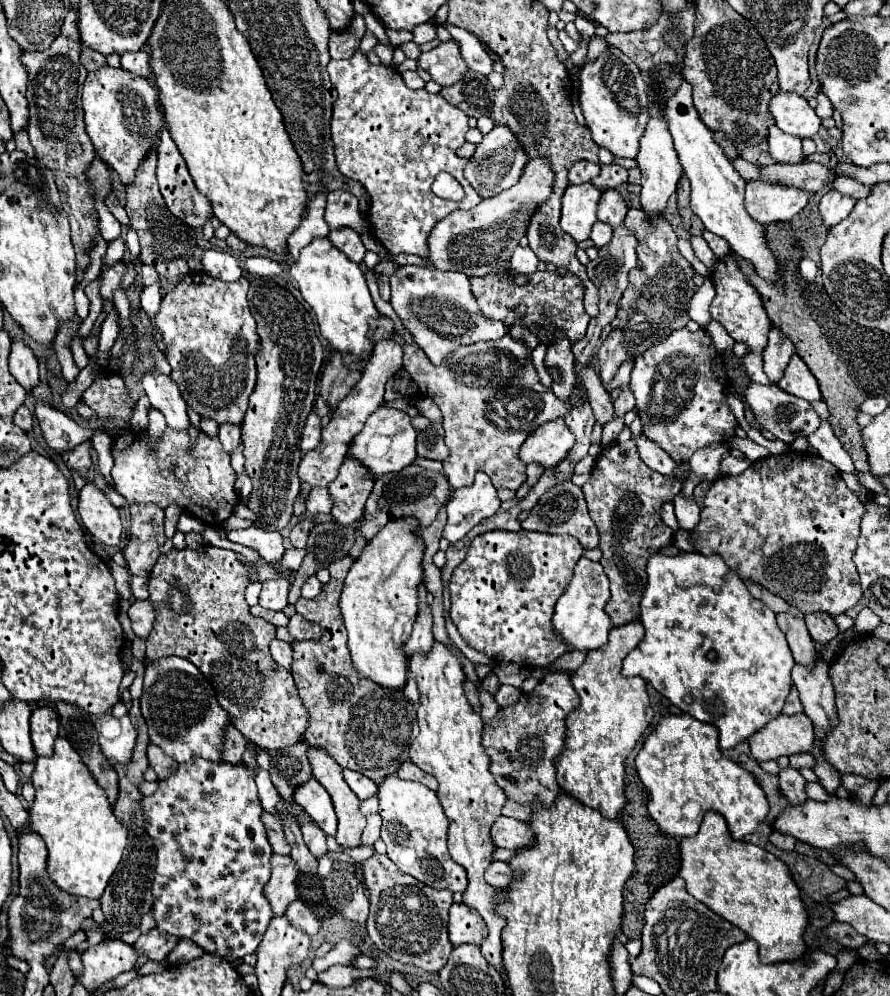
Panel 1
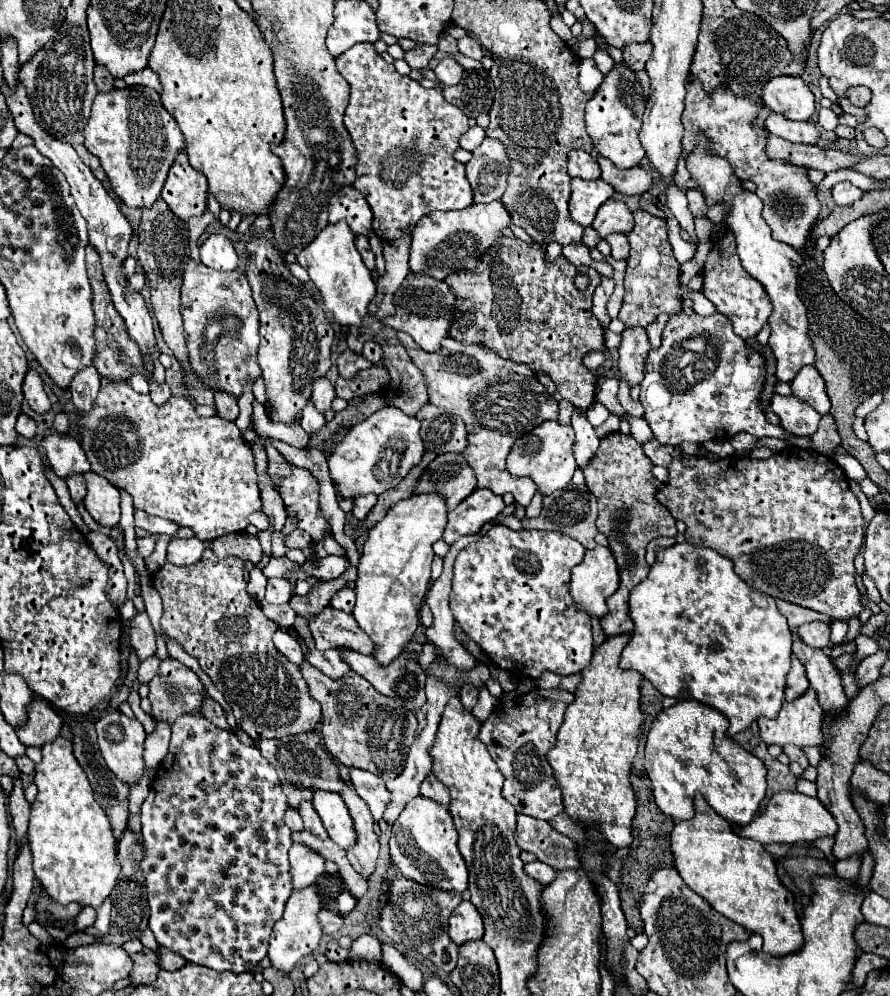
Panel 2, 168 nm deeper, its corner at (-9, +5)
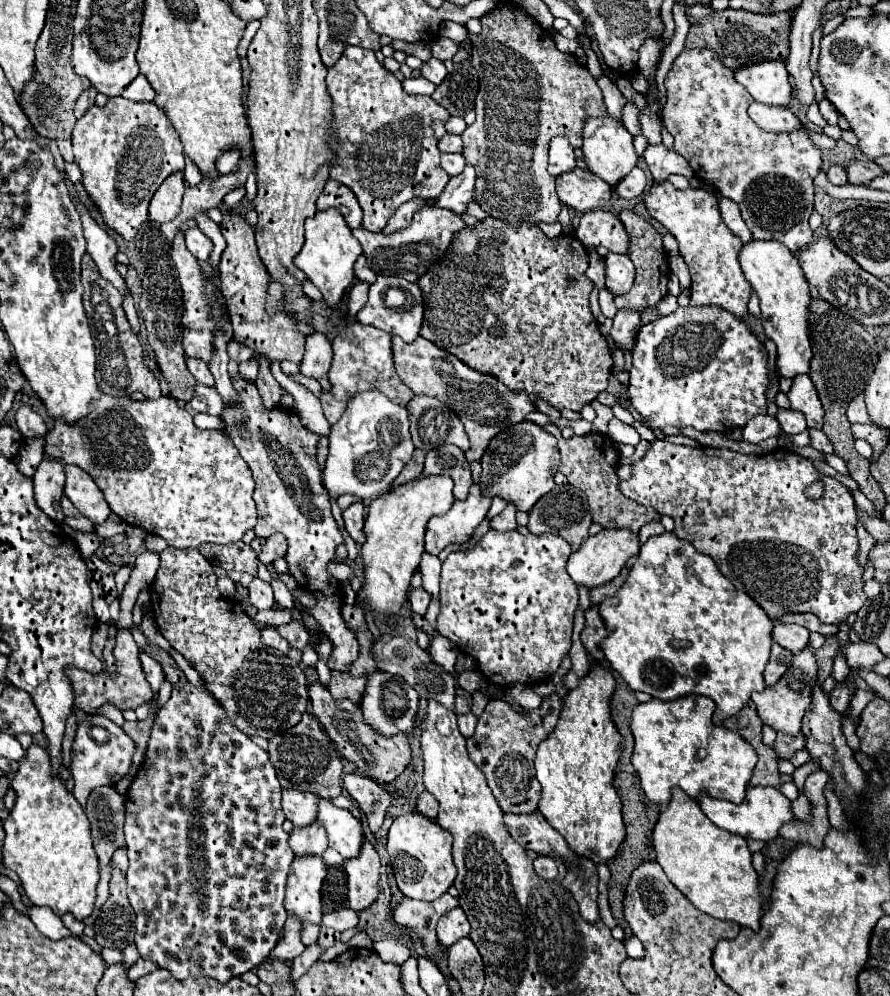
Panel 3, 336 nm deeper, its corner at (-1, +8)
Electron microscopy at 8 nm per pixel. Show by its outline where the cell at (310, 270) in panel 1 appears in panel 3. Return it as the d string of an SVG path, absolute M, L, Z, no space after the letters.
M317 210L313 218L305 220L305 244L303 250L295 256L295 266L303 270L307 278L321 290L329 306L335 306L355 280L353 264L359 256L361 256L361 246L353 238L351 228L347 226L339 210Z

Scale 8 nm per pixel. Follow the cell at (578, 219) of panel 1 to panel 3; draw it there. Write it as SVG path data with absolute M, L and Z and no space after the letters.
M573 168L569 174L557 176L557 194L565 206L577 212L589 212L609 202L611 186L589 170Z

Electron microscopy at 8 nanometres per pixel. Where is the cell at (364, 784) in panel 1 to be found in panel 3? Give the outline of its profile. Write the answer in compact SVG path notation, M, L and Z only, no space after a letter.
M347 774L343 778L343 788L359 804L363 816L369 822L371 832L377 834L387 814L387 808L391 804L389 794L381 786L377 786L375 780L367 776L357 776L357 774Z

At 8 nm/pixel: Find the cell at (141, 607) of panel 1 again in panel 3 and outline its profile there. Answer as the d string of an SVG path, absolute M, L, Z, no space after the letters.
M119 630L117 646L113 648L113 656L115 656L115 666L117 666L115 676L111 676L107 670L103 674L91 674L75 666L67 666L67 678L71 678L77 710L83 710L85 714L97 714L97 710L103 704L113 704L115 708L123 712L123 710L135 710L137 706L147 704L153 698L153 690L149 682L145 680L145 674L139 662L139 646L135 644L129 630Z

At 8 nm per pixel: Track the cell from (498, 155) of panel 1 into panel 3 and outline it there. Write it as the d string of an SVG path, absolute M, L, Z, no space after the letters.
M465 166L465 170L459 176L449 180L449 184L443 190L443 194L439 196L439 202L435 202L435 206L451 210L453 214L461 216L467 210L467 202L473 200L475 178L477 178L475 168Z

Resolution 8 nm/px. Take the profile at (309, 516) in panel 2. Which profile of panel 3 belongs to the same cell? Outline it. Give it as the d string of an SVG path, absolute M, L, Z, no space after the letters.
M239 374L237 376L233 376L231 378L233 382L235 382L235 392L237 392L237 396L239 396L239 400L237 400L237 406L233 406L233 408L223 408L223 414L221 414L221 418L223 418L223 422L225 422L225 428L223 428L223 432L229 436L229 440L233 442L233 446L239 450L239 456L247 462L247 466L249 466L249 470L251 470L251 474L253 474L253 480L255 480L255 492L253 492L253 498L255 498L255 504L257 504L257 510L259 510L259 520L257 520L257 524L255 524L255 528L253 528L253 532L255 532L255 536L257 538L269 538L271 534L275 534L275 532L281 532L285 538L287 538L287 554L285 554L285 562L287 562L287 572L295 578L295 582L297 582L297 586L301 588L301 590L307 590L307 592L311 592L311 594L315 597L315 608L305 608L313 618L315 618L315 622L317 622L317 628L309 628L309 626L305 626L307 630L309 630L309 644L315 648L317 646L317 632L319 634L323 634L325 638L329 638L329 642L333 644L333 652L331 652L331 656L329 656L329 660L327 660L327 666L329 666L329 670L337 670L337 672L347 672L349 670L349 666L357 660L357 656L359 656L359 644L357 644L357 638L355 638L355 632L345 624L345 620L343 620L343 616L341 616L341 608L343 608L343 598L341 591L339 589L339 580L327 570L327 566L331 564L331 562L345 562L345 560L339 560L337 558L337 554L335 554L335 548L343 542L343 536L341 536L341 532L339 532L339 528L337 528L337 524L335 524L335 520L333 520L333 516L331 516L331 506L329 506L329 494L327 494L327 490L321 486L321 472L319 472L319 466L317 466L317 458L315 458L315 454L317 454L317 444L319 444L319 436L317 434L313 434L311 430L307 430L301 422L299 422L299 416L297 416L297 412L295 410L291 410L291 408L281 408L281 406L275 406L275 408L271 408L271 410L267 410L265 408L265 404L263 404L263 398L261 398L261 394L259 394L259 390L257 390L257 386L253 384L253 382L247 382L247 380L243 380Z

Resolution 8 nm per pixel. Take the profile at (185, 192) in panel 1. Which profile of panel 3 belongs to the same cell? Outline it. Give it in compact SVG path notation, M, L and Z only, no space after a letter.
M181 172L171 174L151 198L149 220L161 224L161 222L169 222L171 218L175 218L179 214L179 208L181 208L183 192L185 192L183 174Z

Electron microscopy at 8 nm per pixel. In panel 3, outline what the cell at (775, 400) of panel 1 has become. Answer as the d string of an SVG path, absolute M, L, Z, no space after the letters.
M779 410L777 412L777 420L781 424L781 430L785 434L789 434L789 436L791 434L799 434L799 432L803 432L807 428L803 414L799 414L795 410Z

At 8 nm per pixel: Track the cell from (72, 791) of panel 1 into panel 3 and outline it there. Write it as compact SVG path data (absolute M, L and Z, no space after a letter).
M31 746L27 749L27 758L19 762L19 770L11 780L11 788L15 790L15 806L9 812L9 818L3 822L5 840L1 850L1 862L5 868L13 870L23 886L25 896L35 906L49 906L57 916L73 914L75 920L85 920L93 914L95 906L95 886L99 882L99 862L95 850L91 846L89 820L85 810L77 804L75 796L67 792L61 778L51 776L51 762L45 748Z

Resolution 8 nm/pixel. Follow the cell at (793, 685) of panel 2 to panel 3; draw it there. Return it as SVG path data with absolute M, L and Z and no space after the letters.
M777 642L771 644L771 656L769 656L769 662L765 666L765 686L773 686L777 682L777 678L781 678L781 674L785 674L785 670L789 668L789 662L791 662L791 652L787 652L785 648L777 646Z

